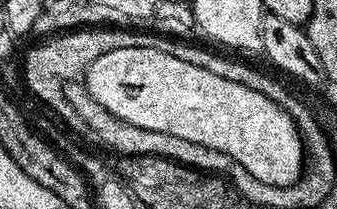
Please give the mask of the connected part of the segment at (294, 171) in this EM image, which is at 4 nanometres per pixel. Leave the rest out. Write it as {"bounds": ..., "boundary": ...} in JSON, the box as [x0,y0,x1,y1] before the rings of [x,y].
{"bounds":[83,48,305,186],"boundary":[[[120,48],[91,62],[90,68],[86,70],[83,83],[90,97],[105,106],[107,111],[121,119],[129,122],[132,126],[143,127],[147,131],[161,131],[168,136],[175,138],[187,138],[187,142],[199,142],[199,146],[207,147],[211,151],[223,151],[230,156],[240,167],[245,167],[259,182],[270,183],[271,186],[291,186],[301,176],[305,164],[305,147],[302,144],[301,136],[292,118],[289,117],[271,98],[265,97],[257,90],[248,89],[239,82],[231,82],[227,78],[219,78],[219,74],[211,74],[211,70],[203,70],[203,66],[191,66],[191,62],[183,62],[183,58],[175,58],[172,54],[163,54],[163,50],[149,48]]]}

